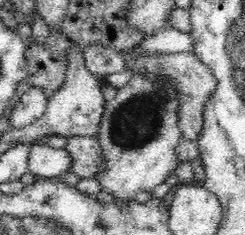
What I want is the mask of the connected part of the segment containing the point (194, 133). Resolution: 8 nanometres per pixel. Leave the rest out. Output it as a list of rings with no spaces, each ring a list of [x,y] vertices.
[[[140,46],[134,47],[132,50],[120,51],[125,59],[127,70],[132,71],[132,75],[145,73],[145,75],[151,75],[151,77],[159,75],[159,77],[169,79],[173,83],[179,99],[178,127],[182,131],[182,136],[185,140],[198,141],[205,125],[203,118],[205,105],[217,86],[215,75],[208,65],[204,65],[193,53],[140,54],[138,49],[140,49]]]

